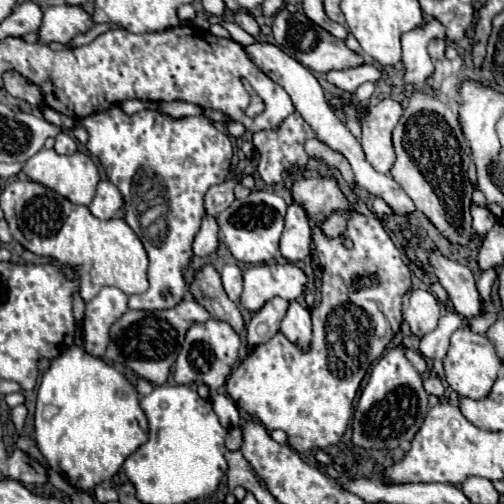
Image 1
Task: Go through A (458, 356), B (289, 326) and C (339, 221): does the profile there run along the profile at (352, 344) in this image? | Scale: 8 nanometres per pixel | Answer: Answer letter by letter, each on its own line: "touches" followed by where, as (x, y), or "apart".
A: apart
B: touches (296, 345)
C: touches (328, 217)

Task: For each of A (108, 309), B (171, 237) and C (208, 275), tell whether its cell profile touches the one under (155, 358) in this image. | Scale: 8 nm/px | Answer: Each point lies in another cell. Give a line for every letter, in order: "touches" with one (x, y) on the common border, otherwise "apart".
A: touches (109, 330)
B: touches (157, 309)
C: touches (199, 305)

